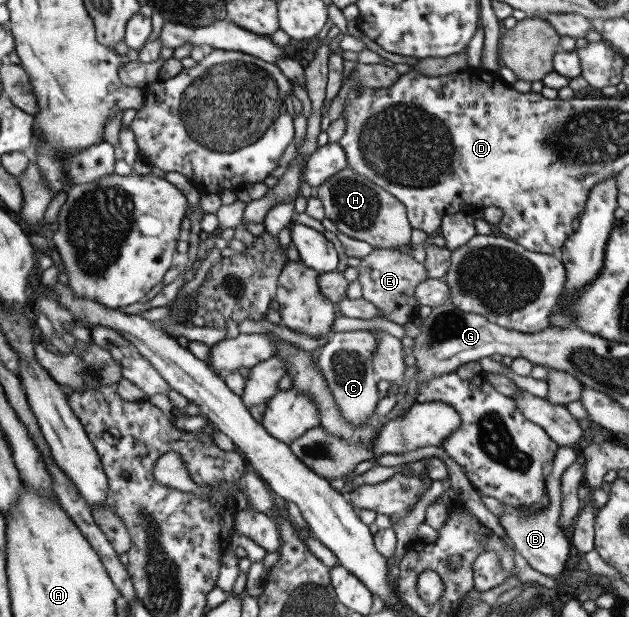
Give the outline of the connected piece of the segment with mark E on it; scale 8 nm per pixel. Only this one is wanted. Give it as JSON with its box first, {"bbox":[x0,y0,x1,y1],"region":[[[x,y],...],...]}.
{"bbox":[356,248,428,326],"region":[[[393,248],[372,249],[367,256],[360,259],[356,270],[358,272],[356,279],[361,285],[362,297],[380,310],[381,317],[398,326],[417,319],[416,313],[420,304],[415,300],[414,288],[428,276],[423,263],[416,262],[411,257],[411,251],[400,252]]]}

